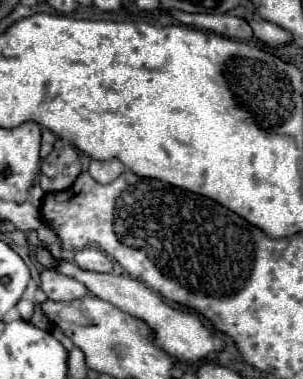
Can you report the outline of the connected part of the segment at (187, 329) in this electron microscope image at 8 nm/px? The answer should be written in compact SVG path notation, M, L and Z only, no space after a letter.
M37 247L37 261L45 269L55 269L57 273L63 273L67 277L75 277L77 281L83 281L87 291L93 293L95 297L105 299L107 303L121 309L123 313L147 323L147 327L153 331L155 345L159 345L165 353L169 353L171 357L175 357L179 361L197 363L197 361L205 359L209 353L223 349L223 341L219 337L211 335L211 331L203 327L203 323L199 321L197 315L169 307L153 289L149 289L147 285L143 285L137 279L131 279L127 275L113 275L113 273L87 273L87 269L79 269L79 265L75 265L73 261L55 259L47 247Z

